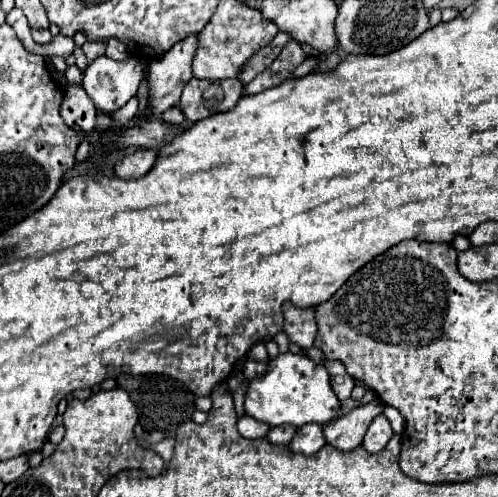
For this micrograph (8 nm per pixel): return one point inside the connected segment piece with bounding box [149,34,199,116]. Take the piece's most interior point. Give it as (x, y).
(168, 75)

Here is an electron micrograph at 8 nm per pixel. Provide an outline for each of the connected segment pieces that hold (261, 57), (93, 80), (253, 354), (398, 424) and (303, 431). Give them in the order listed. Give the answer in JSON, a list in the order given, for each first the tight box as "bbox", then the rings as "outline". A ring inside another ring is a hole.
[{"bbox":[239,32,293,84],"outline":[[[279,32],[269,46],[265,46],[261,52],[257,52],[257,54],[249,60],[249,64],[247,64],[247,68],[241,72],[239,80],[243,80],[245,84],[249,84],[257,74],[261,74],[265,68],[269,68],[269,66],[273,64],[273,60],[281,54],[281,50],[285,48],[285,44],[287,44],[289,40],[293,40],[289,32]]]},{"bbox":[81,56,143,114],"outline":[[[101,56],[85,68],[81,86],[99,112],[111,114],[137,94],[141,78],[143,66],[137,60],[117,62],[109,56]]]},{"bbox":[248,344,271,364],"outline":[[[257,344],[257,346],[253,346],[248,352],[248,357],[251,358],[251,360],[257,360],[257,362],[265,362],[265,364],[271,362],[265,344]]]},{"bbox":[383,406,405,434],"outline":[[[387,406],[383,414],[389,418],[389,422],[391,422],[391,426],[393,426],[393,432],[395,432],[395,434],[401,434],[401,432],[403,432],[403,424],[405,424],[401,412],[399,412],[397,408],[393,408],[393,406]]]},{"bbox":[289,424,325,456],"outline":[[[305,424],[305,428],[299,428],[293,440],[289,442],[293,454],[303,454],[303,456],[313,456],[323,446],[325,446],[325,438],[321,424]]]}]

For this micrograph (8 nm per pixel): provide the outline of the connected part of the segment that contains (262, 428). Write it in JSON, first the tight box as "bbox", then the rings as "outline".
{"bbox":[237,414,269,438],"outline":[[[243,414],[243,416],[239,418],[237,428],[239,428],[239,434],[241,434],[243,438],[263,438],[263,436],[269,432],[269,426],[267,426],[267,424],[251,418],[249,414]]]}

